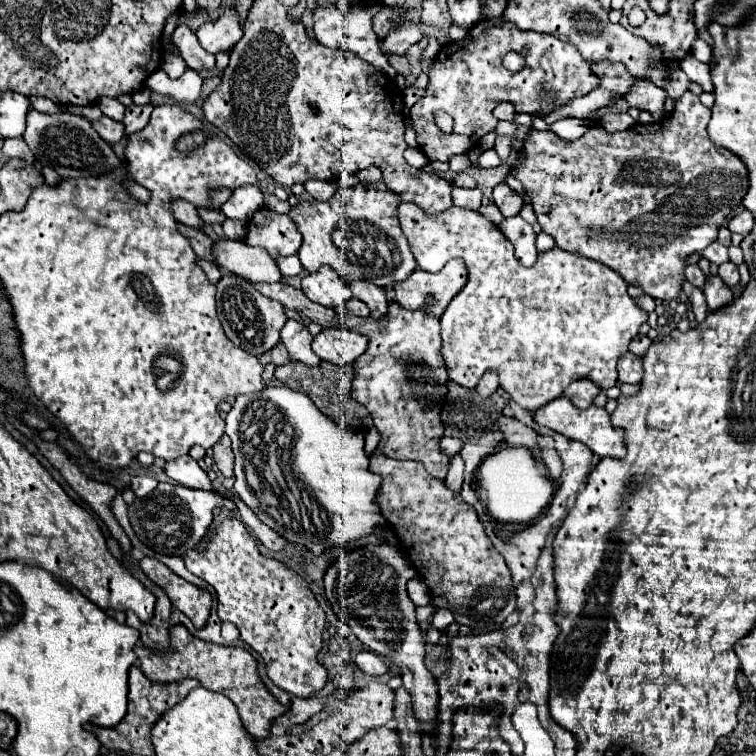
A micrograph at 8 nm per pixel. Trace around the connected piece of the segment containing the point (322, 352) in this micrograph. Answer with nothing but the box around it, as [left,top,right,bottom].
[313,327,367,365]

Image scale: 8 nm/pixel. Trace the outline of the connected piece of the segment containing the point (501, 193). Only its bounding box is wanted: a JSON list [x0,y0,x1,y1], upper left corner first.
[493,183,523,217]

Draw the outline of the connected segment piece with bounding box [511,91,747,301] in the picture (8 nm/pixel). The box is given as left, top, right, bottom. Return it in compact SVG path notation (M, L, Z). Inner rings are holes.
M685 91L677 101L669 117L651 125L633 125L627 131L609 133L601 125L593 125L577 141L563 141L553 131L531 129L523 139L521 163L511 169L517 177L531 205L535 207L537 221L545 233L549 233L557 247L573 251L611 267L629 285L641 287L647 295L663 301L677 299L681 293L685 257L703 251L717 239L717 229L733 207L741 203L747 193L747 169L731 151L717 147L707 137L707 121L711 109L707 109L699 97ZM559 181L583 181L581 187L565 187ZM561 205L575 205L571 223L561 223Z

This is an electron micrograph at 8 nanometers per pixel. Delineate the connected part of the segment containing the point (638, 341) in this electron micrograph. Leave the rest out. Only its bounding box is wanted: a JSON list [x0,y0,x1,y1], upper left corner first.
[629,335,651,357]

